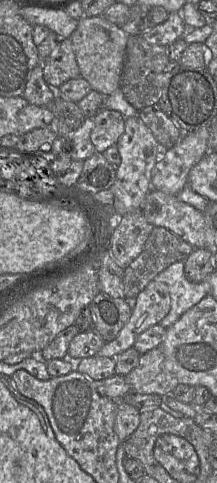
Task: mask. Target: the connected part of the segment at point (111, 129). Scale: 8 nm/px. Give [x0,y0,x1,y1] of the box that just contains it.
[90,108,126,153]

